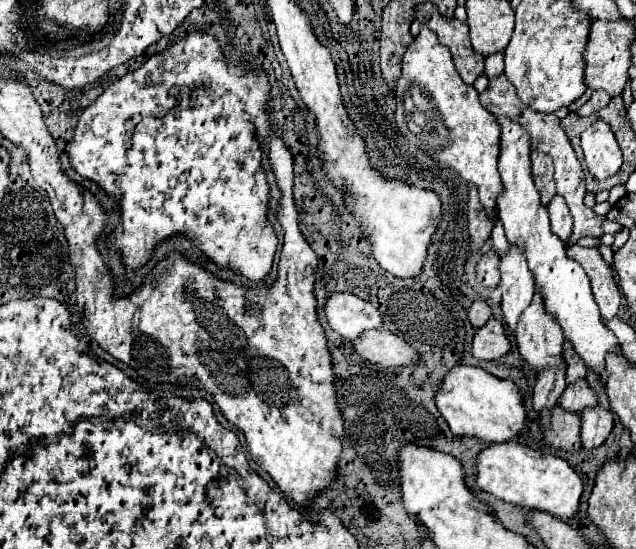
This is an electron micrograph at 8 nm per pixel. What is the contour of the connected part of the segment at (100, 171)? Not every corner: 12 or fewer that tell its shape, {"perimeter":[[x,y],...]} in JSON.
{"perimeter":[[189,34],[113,82],[71,166],[129,270],[177,232],[269,274],[267,76]]}

